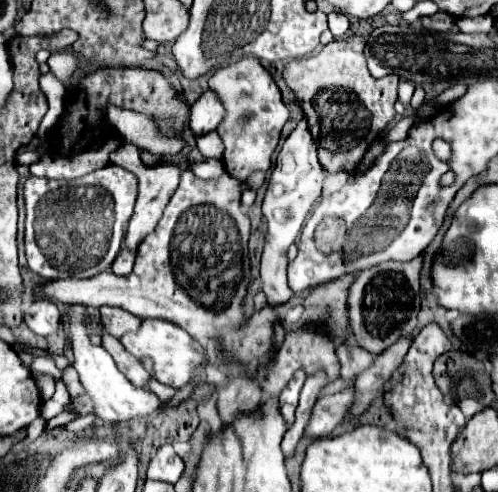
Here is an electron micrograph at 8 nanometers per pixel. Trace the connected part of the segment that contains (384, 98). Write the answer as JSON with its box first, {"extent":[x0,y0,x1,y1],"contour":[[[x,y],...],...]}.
{"extent":[283,37,399,173],"contour":[[[349,37],[347,41],[331,41],[315,57],[289,61],[283,71],[287,85],[291,87],[303,113],[307,115],[307,123],[313,133],[313,141],[317,143],[317,149],[319,149],[319,161],[329,173],[349,171],[349,169],[357,167],[357,163],[367,153],[367,149],[371,147],[375,137],[385,129],[387,123],[391,123],[395,119],[393,105],[397,101],[399,77],[387,75],[387,77],[375,79],[365,65],[363,49],[365,49],[363,37]]]}

